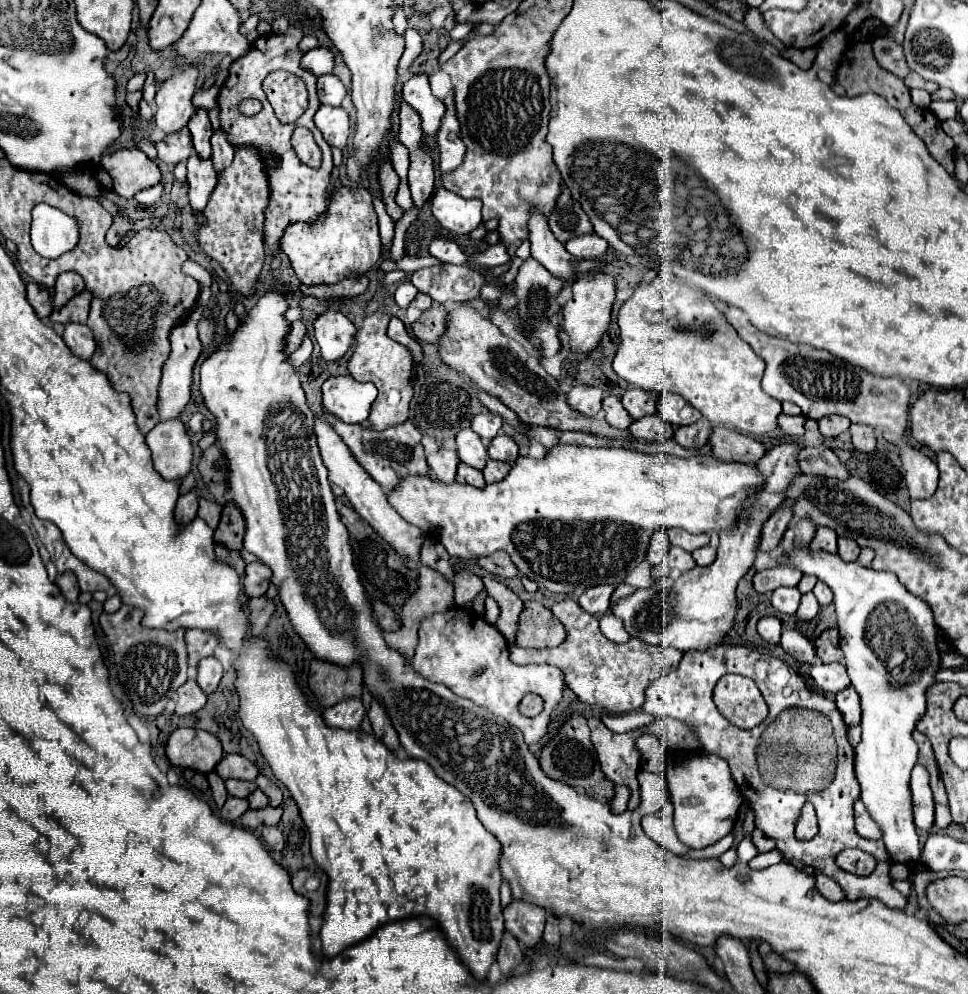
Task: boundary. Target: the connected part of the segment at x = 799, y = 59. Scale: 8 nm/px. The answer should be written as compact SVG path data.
M785 48L785 50L781 52L781 56L783 56L783 58L791 60L793 64L796 64L799 68L804 70L811 68L816 55L817 52L815 48L806 48L803 50L799 50L797 48Z

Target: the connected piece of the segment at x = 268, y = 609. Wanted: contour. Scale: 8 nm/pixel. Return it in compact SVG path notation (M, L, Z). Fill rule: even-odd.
M267 596L251 598L249 602L249 618L253 620L253 634L261 634L267 628L267 622L275 614L275 604Z

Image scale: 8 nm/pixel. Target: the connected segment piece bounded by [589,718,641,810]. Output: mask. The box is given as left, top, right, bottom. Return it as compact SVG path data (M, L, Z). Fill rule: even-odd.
M589 718L591 742L597 750L597 758L601 762L603 774L613 780L613 784L625 784L631 790L629 810L639 808L641 794L637 784L637 772L641 768L641 754L635 748L635 738L641 734L639 730L615 734L611 732L599 718Z

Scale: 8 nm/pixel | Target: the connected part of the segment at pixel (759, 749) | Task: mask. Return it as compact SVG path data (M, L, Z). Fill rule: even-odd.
M717 646L709 652L687 652L679 664L677 670L657 678L647 690L645 690L645 702L643 702L643 712L651 716L675 716L687 724L695 724L697 736L701 740L701 746L709 754L717 754L729 764L731 776L735 784L739 786L741 794L749 802L755 814L755 828L765 832L767 836L777 840L777 848L783 854L783 860L793 864L797 870L807 870L807 872L823 872L829 878L833 878L847 894L847 900L857 900L857 898L879 898L883 904L889 908L905 908L907 900L893 888L891 876L889 876L889 854L885 850L883 840L865 840L857 836L853 828L853 802L859 798L859 782L855 775L854 747L847 742L847 724L843 722L843 714L839 712L837 704L833 700L827 700L821 694L811 692L805 686L805 680L793 672L785 662L767 656L759 650L753 650L749 646ZM727 674L741 674L749 676L761 690L767 706L769 706L769 716L767 720L757 726L753 732L743 730L733 726L729 720L725 720L717 706L713 704L713 688L721 676ZM805 802L811 802L817 818L819 818L819 834L811 840L797 840L795 838L795 822L799 818L799 810ZM845 848L859 848L867 854L871 854L877 860L875 870L871 876L853 876L845 870L841 870L835 864L835 856L845 850Z

